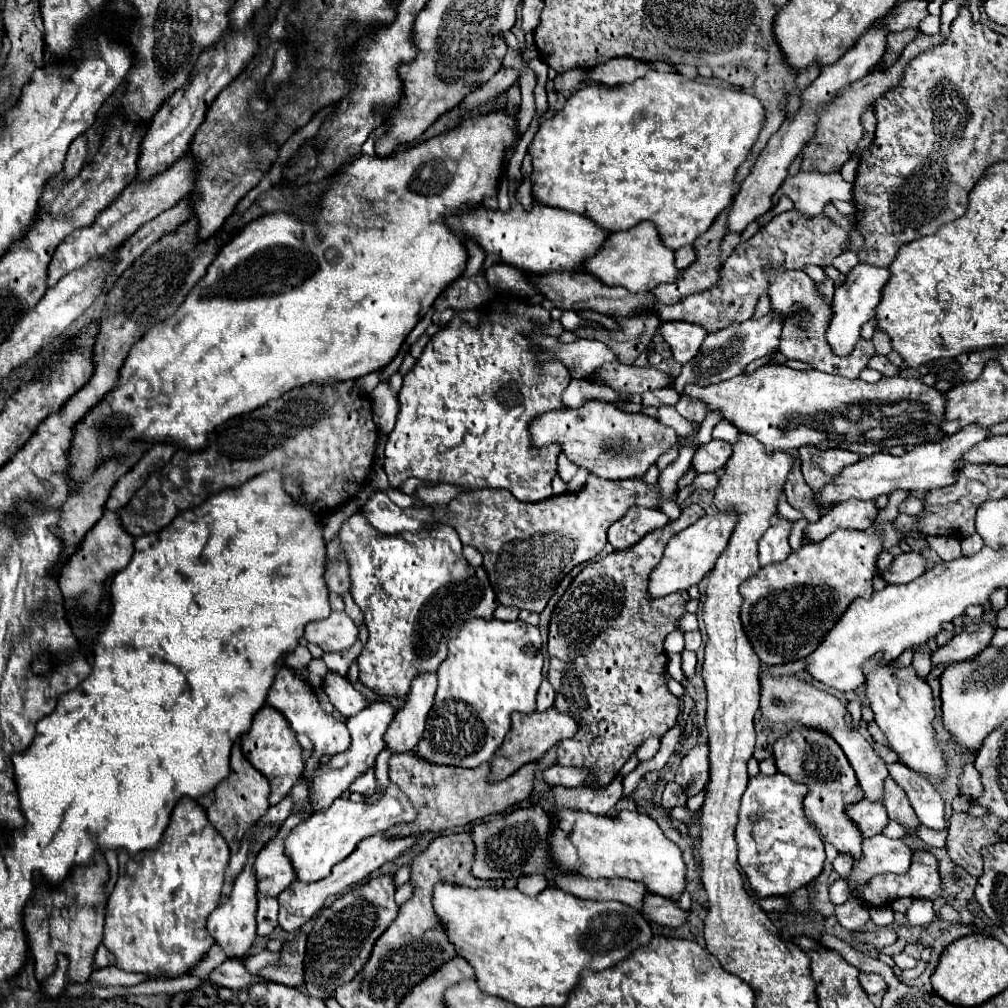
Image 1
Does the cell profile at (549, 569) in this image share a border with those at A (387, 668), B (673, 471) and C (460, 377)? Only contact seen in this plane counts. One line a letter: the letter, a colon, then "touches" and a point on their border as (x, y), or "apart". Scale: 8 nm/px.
A: touches (491, 584)
B: touches (658, 493)
C: touches (510, 494)

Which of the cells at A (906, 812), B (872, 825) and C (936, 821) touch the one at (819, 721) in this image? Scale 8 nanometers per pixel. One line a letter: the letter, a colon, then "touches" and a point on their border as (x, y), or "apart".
A: touches (883, 789)
B: touches (872, 801)
C: touches (887, 771)

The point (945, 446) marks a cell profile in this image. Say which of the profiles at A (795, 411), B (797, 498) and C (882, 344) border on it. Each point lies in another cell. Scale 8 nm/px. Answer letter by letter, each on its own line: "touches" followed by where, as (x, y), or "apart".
A: touches (871, 454)
B: touches (815, 504)
C: apart

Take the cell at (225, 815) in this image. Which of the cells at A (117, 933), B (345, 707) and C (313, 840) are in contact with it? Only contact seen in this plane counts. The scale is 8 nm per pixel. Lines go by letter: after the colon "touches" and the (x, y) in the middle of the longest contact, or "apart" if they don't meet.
A: touches (218, 831)
B: apart
C: apart

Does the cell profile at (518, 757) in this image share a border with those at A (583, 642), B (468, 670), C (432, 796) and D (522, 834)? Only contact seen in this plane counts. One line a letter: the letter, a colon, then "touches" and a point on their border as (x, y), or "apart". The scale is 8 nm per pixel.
A: touches (572, 718)
B: touches (509, 730)
C: touches (508, 775)
D: apart

